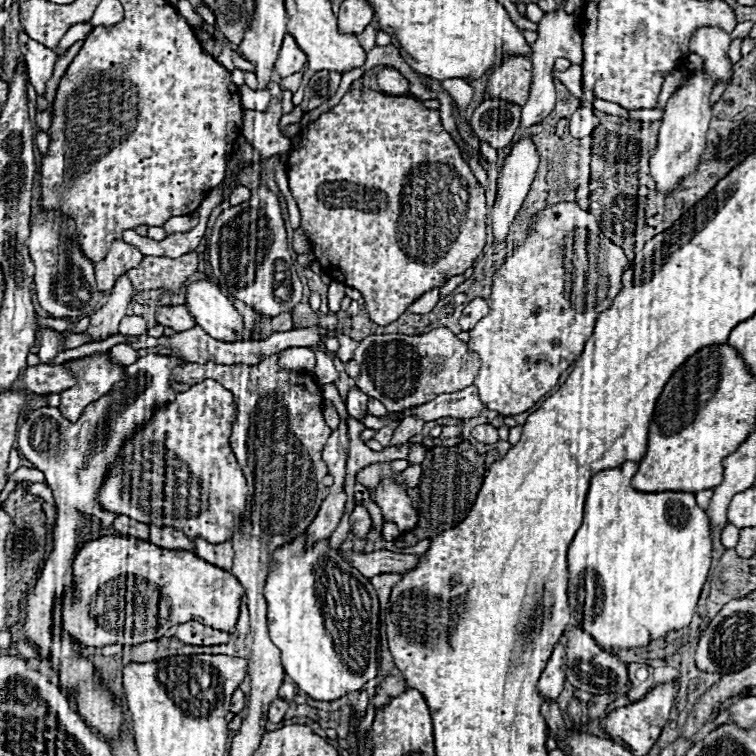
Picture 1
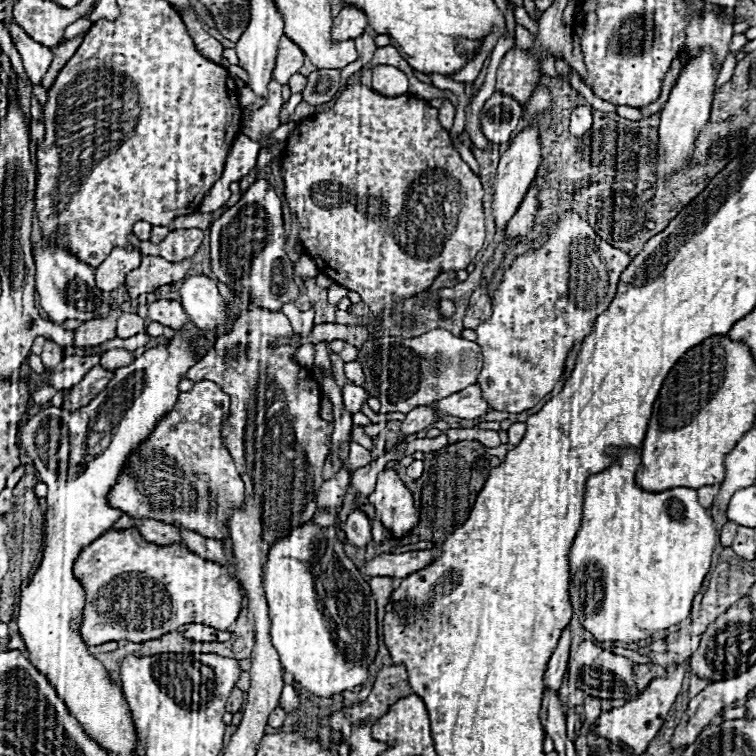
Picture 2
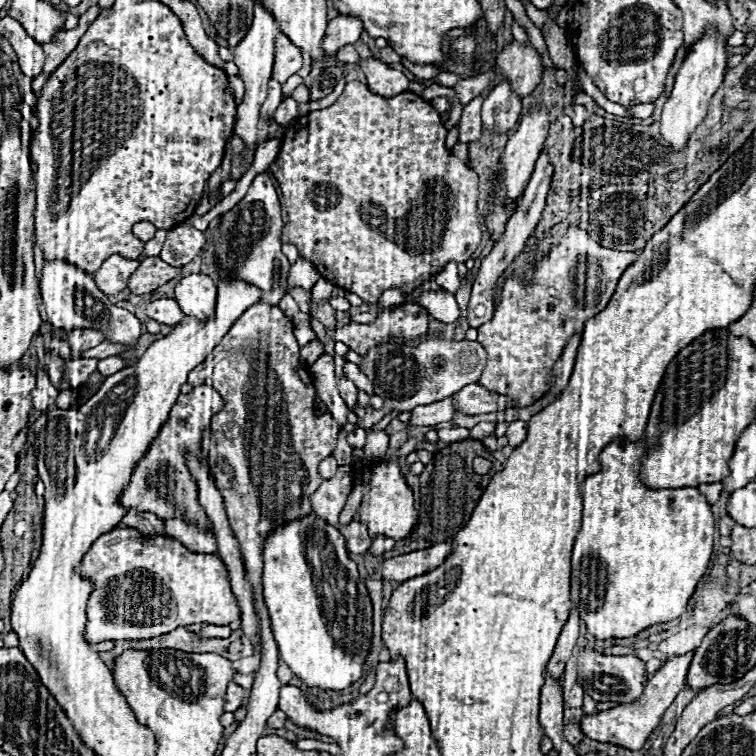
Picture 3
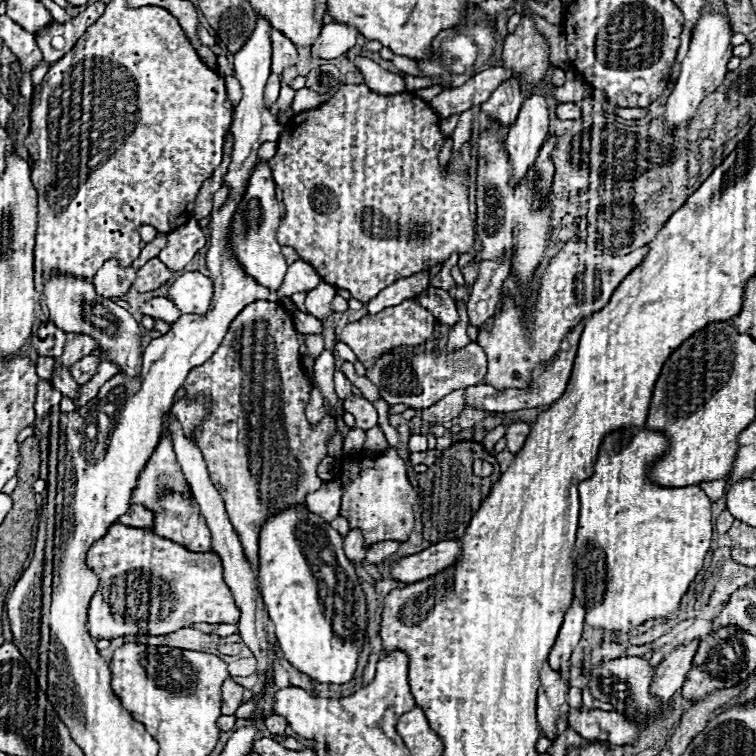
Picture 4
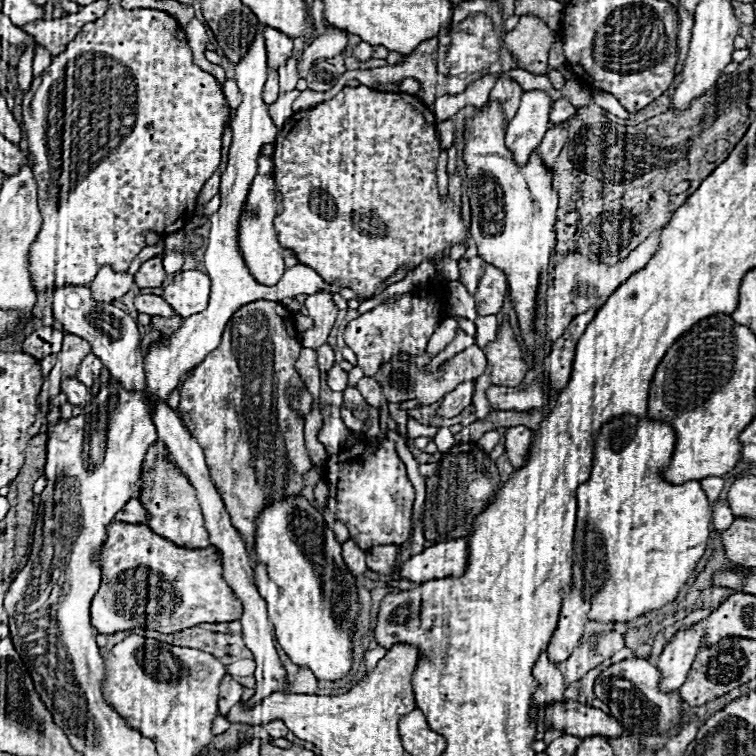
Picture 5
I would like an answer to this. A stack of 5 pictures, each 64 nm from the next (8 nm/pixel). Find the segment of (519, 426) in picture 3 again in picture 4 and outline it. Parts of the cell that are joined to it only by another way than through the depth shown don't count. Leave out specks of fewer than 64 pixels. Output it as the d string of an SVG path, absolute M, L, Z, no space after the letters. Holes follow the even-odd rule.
M510 424L506 430L506 442L508 442L508 450L512 454L518 454L522 450L522 446L526 444L530 434L530 426L528 424Z

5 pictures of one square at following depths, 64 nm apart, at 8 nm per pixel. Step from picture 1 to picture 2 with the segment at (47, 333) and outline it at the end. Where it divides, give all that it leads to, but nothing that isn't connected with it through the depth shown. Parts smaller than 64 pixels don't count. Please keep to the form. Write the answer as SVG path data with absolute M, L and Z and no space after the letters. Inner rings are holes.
M46 340L40 358L42 358L42 362L44 362L44 368L52 372L52 370L58 368L58 364L60 364L60 360L62 360L62 348L60 348L58 344L54 344L52 340Z

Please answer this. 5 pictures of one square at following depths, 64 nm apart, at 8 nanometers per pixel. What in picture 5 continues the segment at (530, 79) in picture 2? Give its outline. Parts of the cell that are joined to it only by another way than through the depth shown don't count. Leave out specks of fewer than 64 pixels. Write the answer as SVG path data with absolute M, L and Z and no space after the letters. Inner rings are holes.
M532 14L520 16L518 26L504 36L504 44L518 64L530 74L544 74L548 70L548 52L554 42L554 30Z

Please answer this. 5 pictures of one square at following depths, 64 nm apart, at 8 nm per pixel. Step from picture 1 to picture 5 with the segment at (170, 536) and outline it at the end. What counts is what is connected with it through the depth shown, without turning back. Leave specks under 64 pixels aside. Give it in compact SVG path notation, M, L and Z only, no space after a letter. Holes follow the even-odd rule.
M130 498L126 502L126 506L114 516L116 522L126 522L126 524L144 524L146 522L146 512L144 512L144 506L140 504L140 500L136 498Z

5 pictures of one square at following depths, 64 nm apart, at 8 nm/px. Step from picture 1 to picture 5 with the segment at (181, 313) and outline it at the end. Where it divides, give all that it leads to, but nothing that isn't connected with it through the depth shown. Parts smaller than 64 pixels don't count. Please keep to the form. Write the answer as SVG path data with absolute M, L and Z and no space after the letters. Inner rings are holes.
M138 294L134 298L134 306L136 306L138 312L150 314L150 316L164 316L164 318L168 318L168 316L176 314L162 296L154 296L154 294Z

